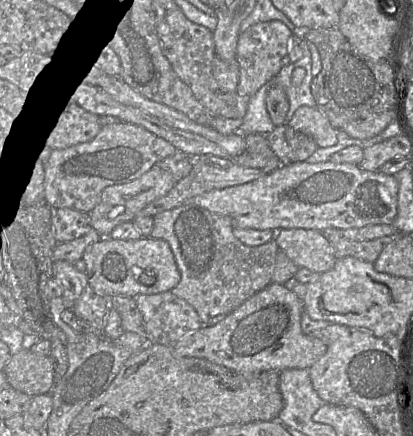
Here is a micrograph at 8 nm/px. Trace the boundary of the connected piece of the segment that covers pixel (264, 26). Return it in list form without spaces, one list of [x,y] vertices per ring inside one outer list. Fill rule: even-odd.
[[[279,20],[260,22],[240,32],[236,61],[239,65],[239,83],[236,92],[253,96],[264,84],[276,76],[284,65],[293,33]]]

